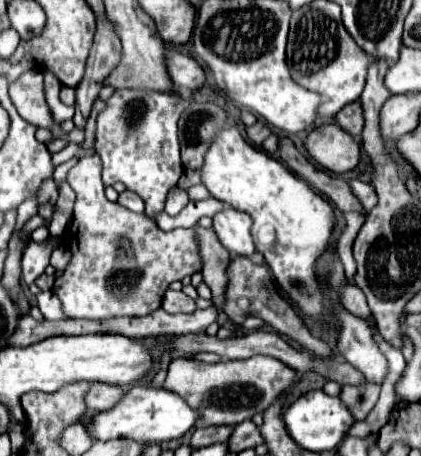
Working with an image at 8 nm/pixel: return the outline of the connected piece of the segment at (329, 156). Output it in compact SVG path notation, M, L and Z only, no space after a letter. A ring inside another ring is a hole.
M335 122L321 124L319 128L315 128L307 136L305 146L323 168L335 174L353 170L361 158L359 142Z

